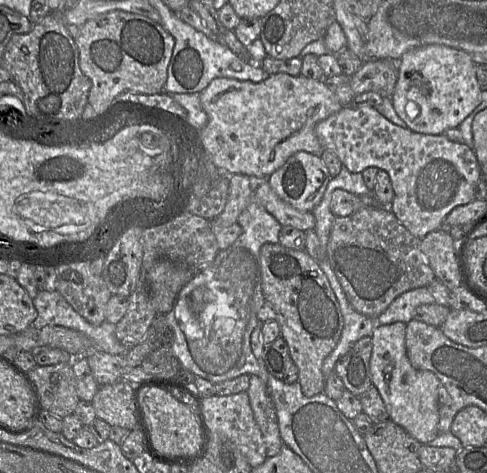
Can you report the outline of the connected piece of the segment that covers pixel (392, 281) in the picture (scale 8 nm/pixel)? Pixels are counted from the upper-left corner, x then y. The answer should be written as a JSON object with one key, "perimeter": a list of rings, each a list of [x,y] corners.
{"perimeter":[[[363,207],[350,216],[335,218],[327,245],[327,256],[348,302],[356,312],[377,319],[399,295],[427,287],[436,279],[421,253],[420,242],[397,220],[389,207]]]}

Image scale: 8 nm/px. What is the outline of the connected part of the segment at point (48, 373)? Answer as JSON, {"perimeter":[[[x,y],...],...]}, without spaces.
{"perimeter":[[[71,363],[36,366],[28,372],[38,390],[43,410],[60,419],[74,415],[80,399]]]}

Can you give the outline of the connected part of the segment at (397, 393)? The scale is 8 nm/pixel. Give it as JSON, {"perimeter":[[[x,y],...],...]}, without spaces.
{"perimeter":[[[395,322],[374,328],[371,335],[371,380],[385,404],[389,419],[426,445],[440,434],[439,379],[434,373],[417,370],[411,365],[406,352],[406,326],[405,323]]]}

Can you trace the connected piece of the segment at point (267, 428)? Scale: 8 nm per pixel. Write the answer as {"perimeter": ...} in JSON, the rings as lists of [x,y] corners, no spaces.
{"perimeter":[[[250,375],[250,385],[247,390],[250,405],[266,446],[268,457],[276,456],[282,446],[278,419],[274,403],[268,392],[267,385],[257,375]]]}

